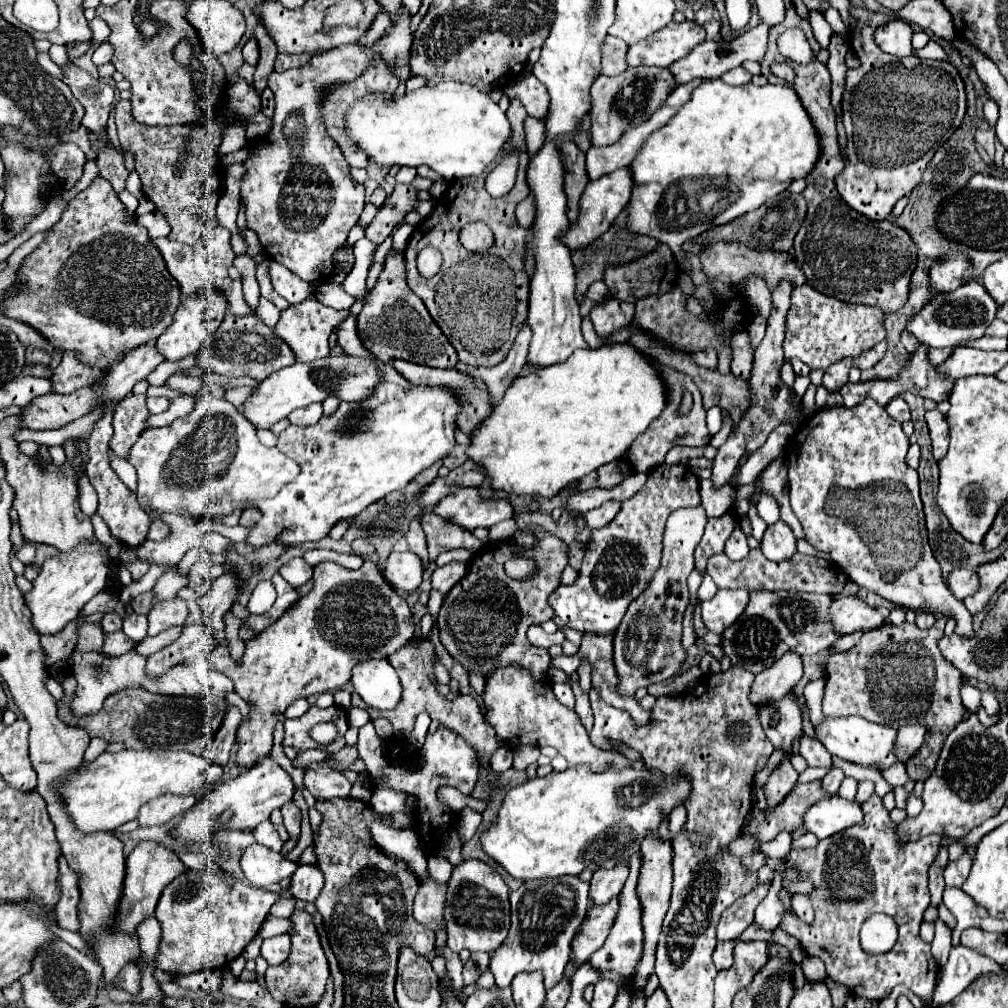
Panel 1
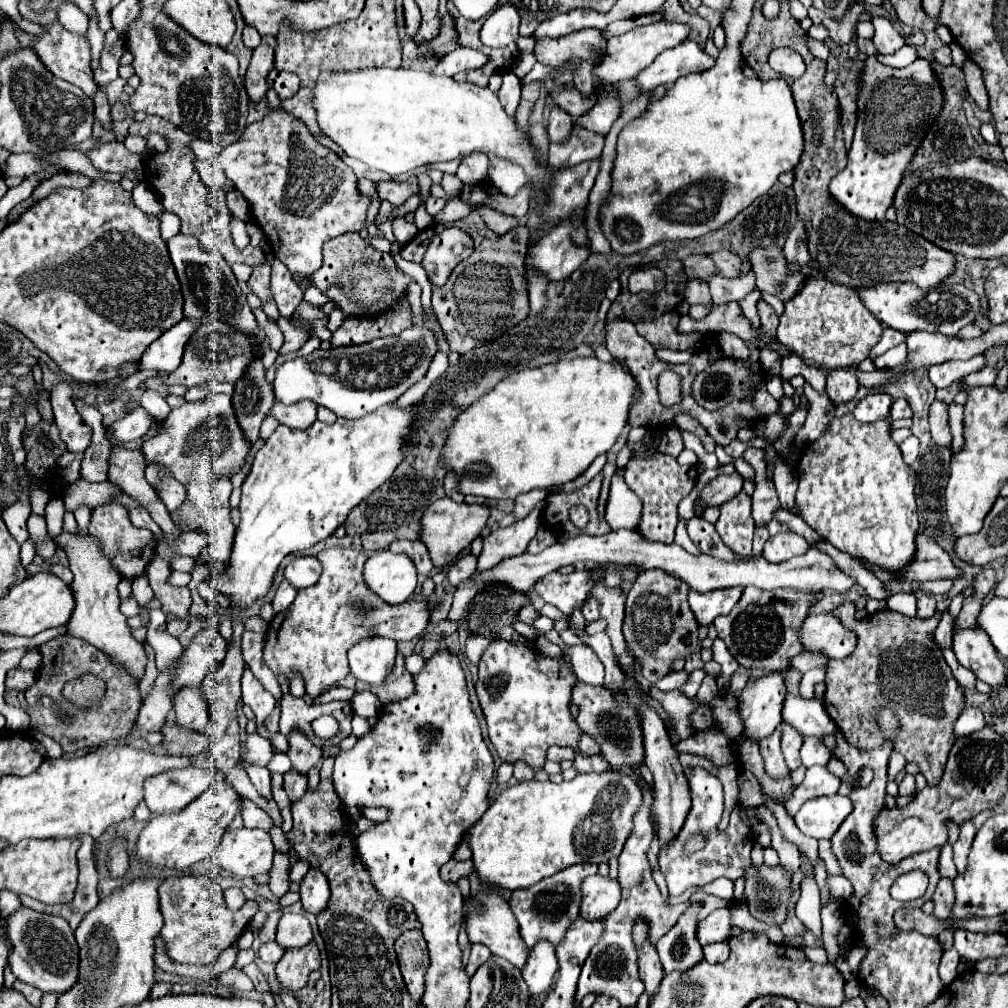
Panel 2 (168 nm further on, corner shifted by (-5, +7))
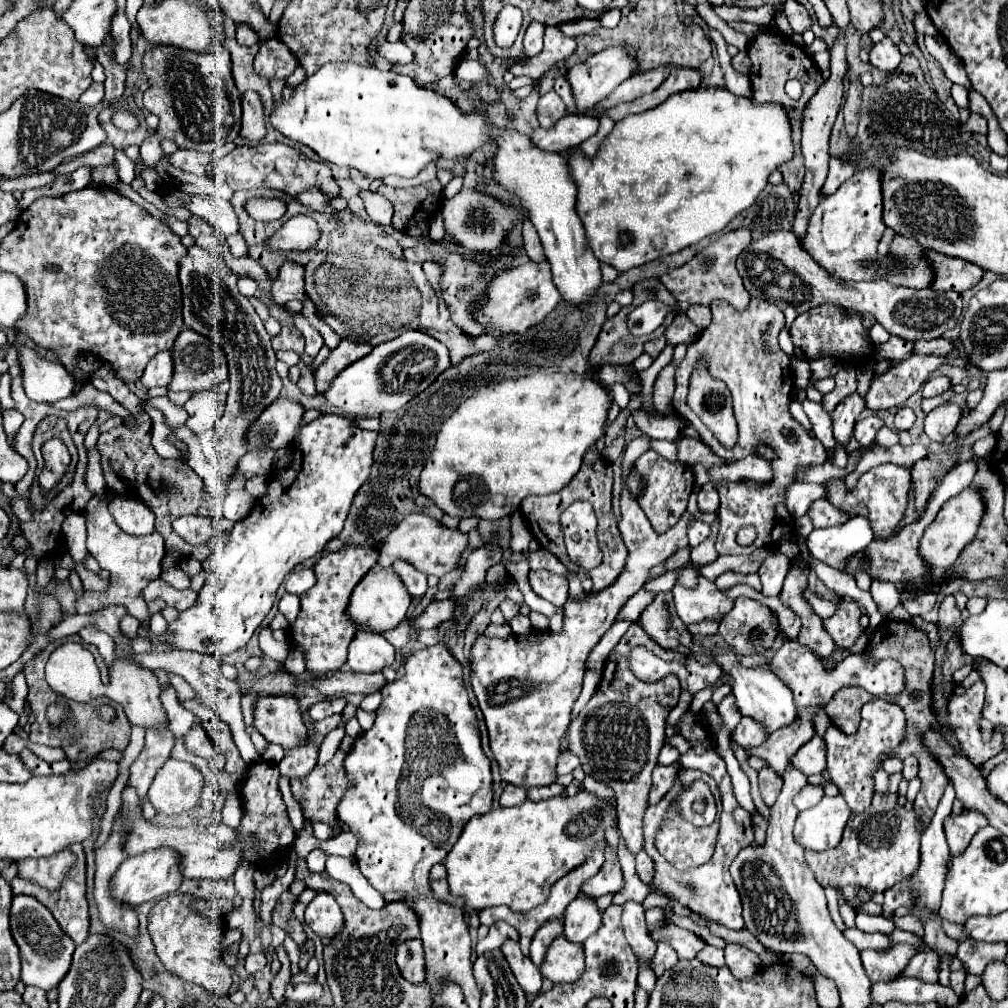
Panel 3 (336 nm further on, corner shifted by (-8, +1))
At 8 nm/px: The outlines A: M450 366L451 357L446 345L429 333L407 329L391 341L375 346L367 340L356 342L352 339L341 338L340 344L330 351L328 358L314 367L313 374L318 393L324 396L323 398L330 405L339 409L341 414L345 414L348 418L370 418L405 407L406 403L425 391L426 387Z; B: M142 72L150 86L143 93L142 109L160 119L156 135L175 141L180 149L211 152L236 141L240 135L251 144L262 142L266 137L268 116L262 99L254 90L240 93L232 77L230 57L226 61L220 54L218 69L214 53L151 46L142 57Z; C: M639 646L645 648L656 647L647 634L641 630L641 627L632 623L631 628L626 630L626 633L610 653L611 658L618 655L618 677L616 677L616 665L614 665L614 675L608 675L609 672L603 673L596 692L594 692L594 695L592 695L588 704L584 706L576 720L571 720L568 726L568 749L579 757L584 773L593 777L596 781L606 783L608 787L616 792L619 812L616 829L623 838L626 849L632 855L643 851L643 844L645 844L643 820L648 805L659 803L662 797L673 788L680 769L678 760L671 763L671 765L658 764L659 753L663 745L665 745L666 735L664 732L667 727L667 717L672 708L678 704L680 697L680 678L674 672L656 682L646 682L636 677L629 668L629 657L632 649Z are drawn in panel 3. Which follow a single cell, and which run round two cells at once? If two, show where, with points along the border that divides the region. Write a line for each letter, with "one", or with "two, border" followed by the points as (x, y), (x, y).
A: two, border (373, 346), (370, 352), (357, 358), (339, 372), (320, 393)
B: two, border (243, 94), (241, 96), (242, 112), (239, 130), (241, 134)
C: two, border (657, 763), (651, 772), (651, 787), (648, 794), (649, 804)

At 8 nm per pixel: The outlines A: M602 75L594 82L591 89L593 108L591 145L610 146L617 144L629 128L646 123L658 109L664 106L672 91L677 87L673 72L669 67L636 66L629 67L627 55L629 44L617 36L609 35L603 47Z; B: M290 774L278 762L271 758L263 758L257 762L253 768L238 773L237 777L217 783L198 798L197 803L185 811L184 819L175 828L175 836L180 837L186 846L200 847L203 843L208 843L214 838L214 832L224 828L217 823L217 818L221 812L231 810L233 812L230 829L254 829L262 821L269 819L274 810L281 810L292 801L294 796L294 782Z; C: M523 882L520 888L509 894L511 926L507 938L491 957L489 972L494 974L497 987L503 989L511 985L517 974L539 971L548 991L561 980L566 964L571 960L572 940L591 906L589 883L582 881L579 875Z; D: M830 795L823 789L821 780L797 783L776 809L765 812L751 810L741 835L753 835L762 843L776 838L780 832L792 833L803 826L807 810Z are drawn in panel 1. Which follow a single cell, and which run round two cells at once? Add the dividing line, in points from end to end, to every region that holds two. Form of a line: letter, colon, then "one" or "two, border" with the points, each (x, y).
A: two, border (629, 67), (615, 75), (602, 75)
B: one
C: one
D: one

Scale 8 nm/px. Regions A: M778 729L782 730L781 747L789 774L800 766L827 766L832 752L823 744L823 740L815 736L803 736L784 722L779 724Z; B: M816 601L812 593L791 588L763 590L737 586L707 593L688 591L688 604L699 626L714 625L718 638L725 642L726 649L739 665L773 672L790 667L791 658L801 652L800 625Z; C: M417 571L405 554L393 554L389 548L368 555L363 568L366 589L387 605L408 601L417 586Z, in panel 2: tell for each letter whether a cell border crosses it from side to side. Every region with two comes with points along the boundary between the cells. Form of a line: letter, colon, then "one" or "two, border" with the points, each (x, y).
A: two, border (804, 736), (799, 747), (799, 757), (802, 765)
B: two, border (742, 588), (740, 597), (731, 610), (724, 615), (719, 615), (712, 624)
C: one

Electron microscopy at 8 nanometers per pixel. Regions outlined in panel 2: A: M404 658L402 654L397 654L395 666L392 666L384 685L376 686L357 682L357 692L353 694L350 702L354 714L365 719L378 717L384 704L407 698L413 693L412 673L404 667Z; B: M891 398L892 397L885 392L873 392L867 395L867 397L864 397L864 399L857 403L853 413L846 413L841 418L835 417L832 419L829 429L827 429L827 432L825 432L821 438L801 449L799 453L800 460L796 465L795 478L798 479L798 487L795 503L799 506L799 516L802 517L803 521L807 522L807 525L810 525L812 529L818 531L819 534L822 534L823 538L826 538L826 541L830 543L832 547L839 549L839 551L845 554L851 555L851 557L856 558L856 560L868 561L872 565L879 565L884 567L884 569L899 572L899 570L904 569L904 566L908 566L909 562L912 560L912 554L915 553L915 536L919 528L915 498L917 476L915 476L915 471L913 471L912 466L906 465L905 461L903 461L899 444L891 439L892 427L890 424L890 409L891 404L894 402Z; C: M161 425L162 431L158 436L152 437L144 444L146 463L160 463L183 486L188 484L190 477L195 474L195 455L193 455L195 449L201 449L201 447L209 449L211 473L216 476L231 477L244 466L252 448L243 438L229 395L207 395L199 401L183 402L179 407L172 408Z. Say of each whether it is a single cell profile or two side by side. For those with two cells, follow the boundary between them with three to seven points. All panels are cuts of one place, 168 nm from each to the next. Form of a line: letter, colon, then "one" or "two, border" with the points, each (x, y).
A: two, border (357, 691), (359, 689), (368, 689), (383, 704)
B: two, border (851, 414), (863, 423), (873, 423), (882, 418), (889, 418)
C: one

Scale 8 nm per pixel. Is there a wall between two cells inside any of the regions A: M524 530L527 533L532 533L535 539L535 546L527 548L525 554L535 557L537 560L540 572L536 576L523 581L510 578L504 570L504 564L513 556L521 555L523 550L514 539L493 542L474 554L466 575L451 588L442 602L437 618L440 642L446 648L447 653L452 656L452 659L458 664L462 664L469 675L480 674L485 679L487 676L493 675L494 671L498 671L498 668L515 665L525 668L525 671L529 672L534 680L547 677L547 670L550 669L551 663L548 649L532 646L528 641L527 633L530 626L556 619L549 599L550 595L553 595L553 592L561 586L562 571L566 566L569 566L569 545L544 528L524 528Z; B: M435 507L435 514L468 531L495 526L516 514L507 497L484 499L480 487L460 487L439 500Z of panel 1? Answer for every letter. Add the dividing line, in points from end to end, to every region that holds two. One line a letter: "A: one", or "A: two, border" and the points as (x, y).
A: one
B: one

